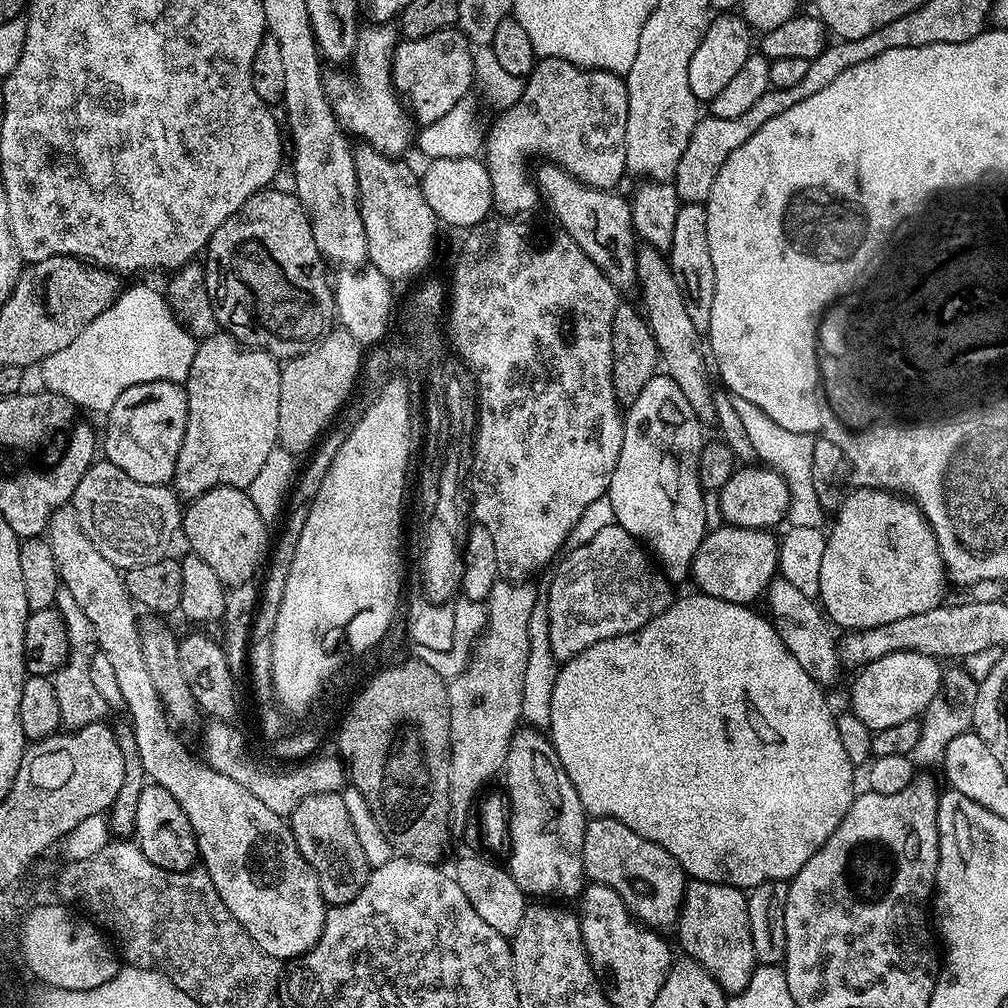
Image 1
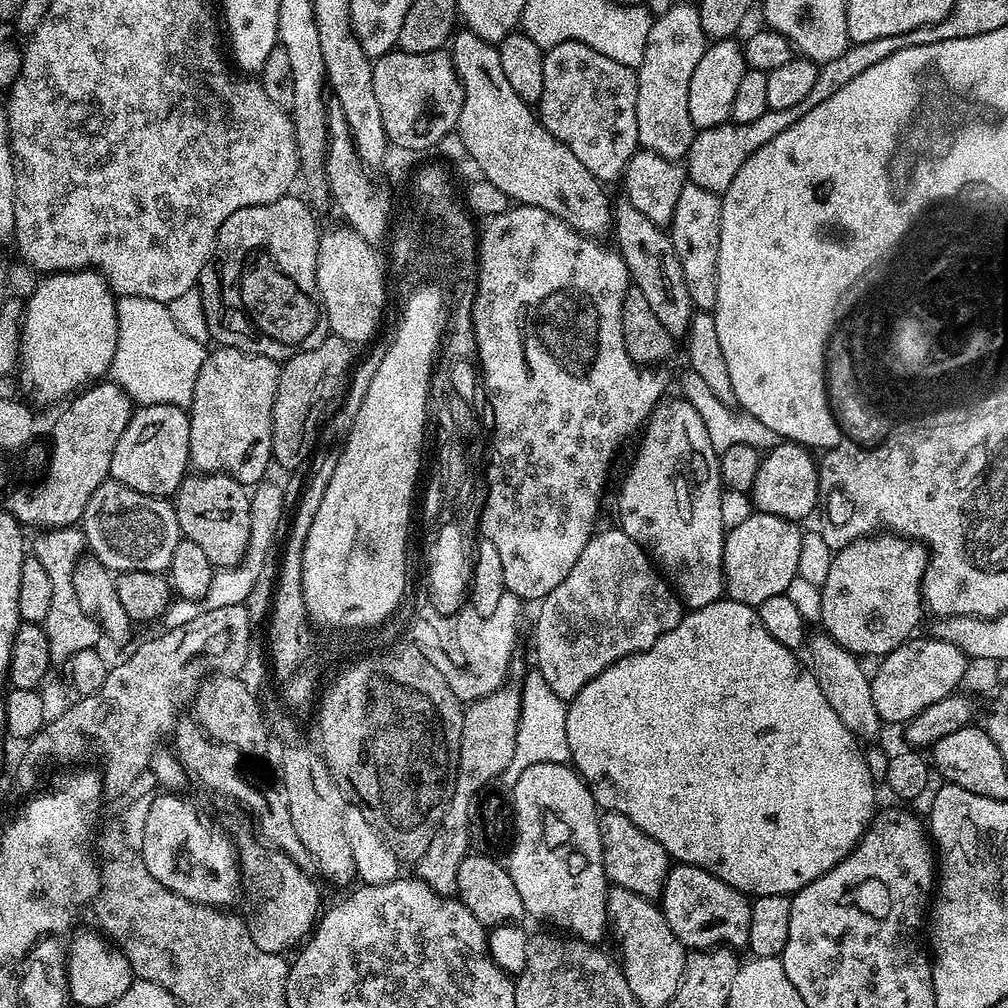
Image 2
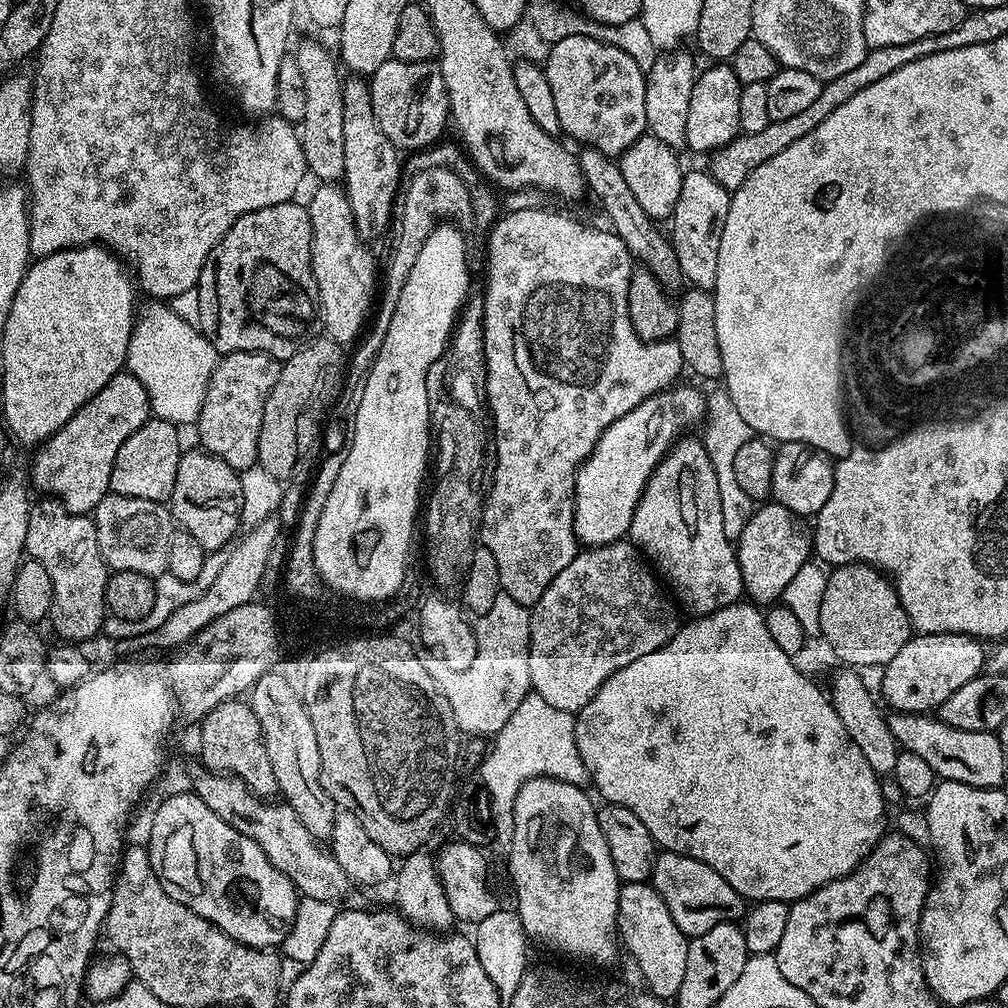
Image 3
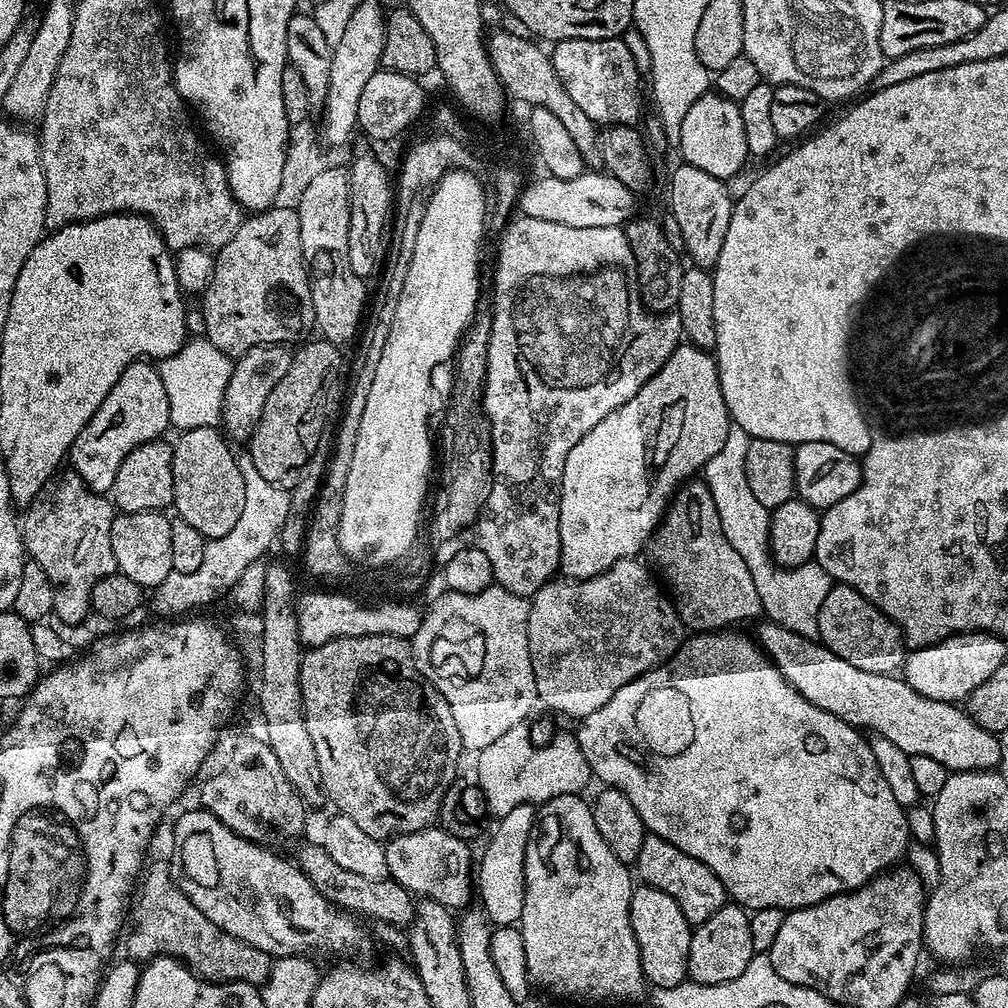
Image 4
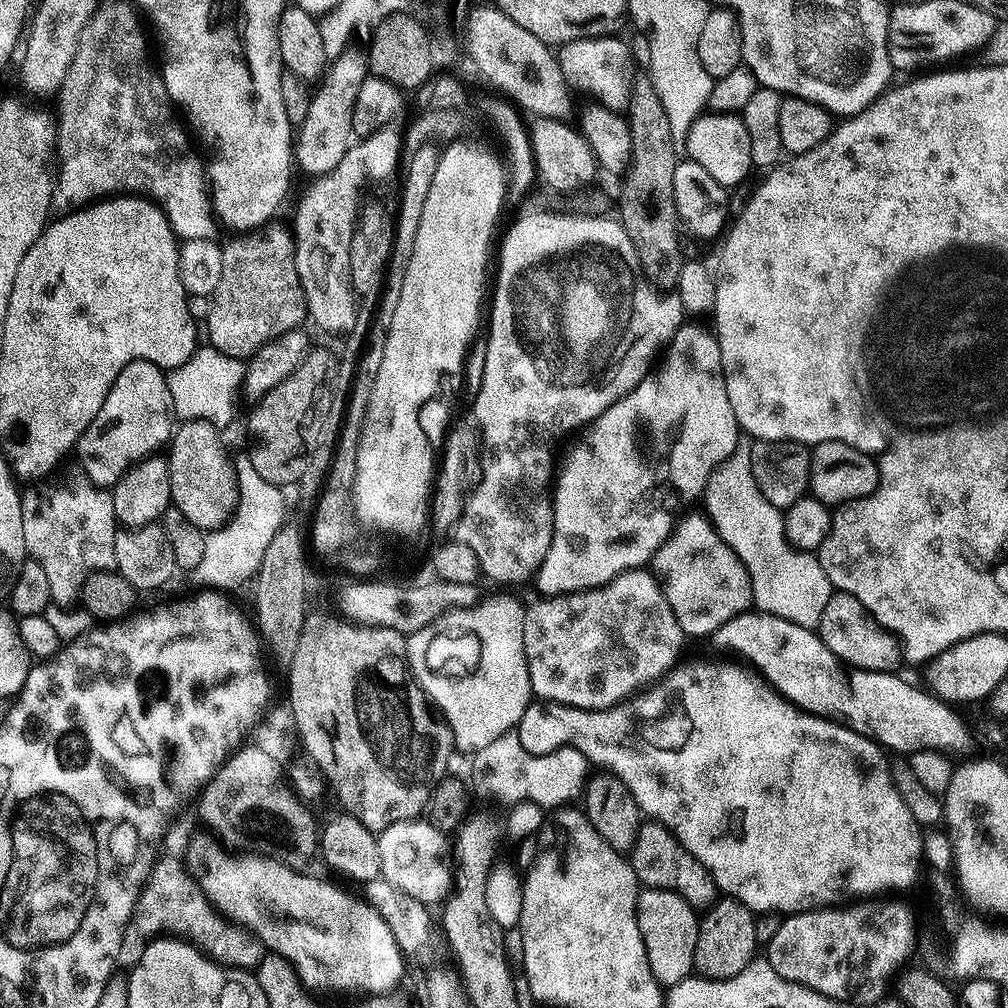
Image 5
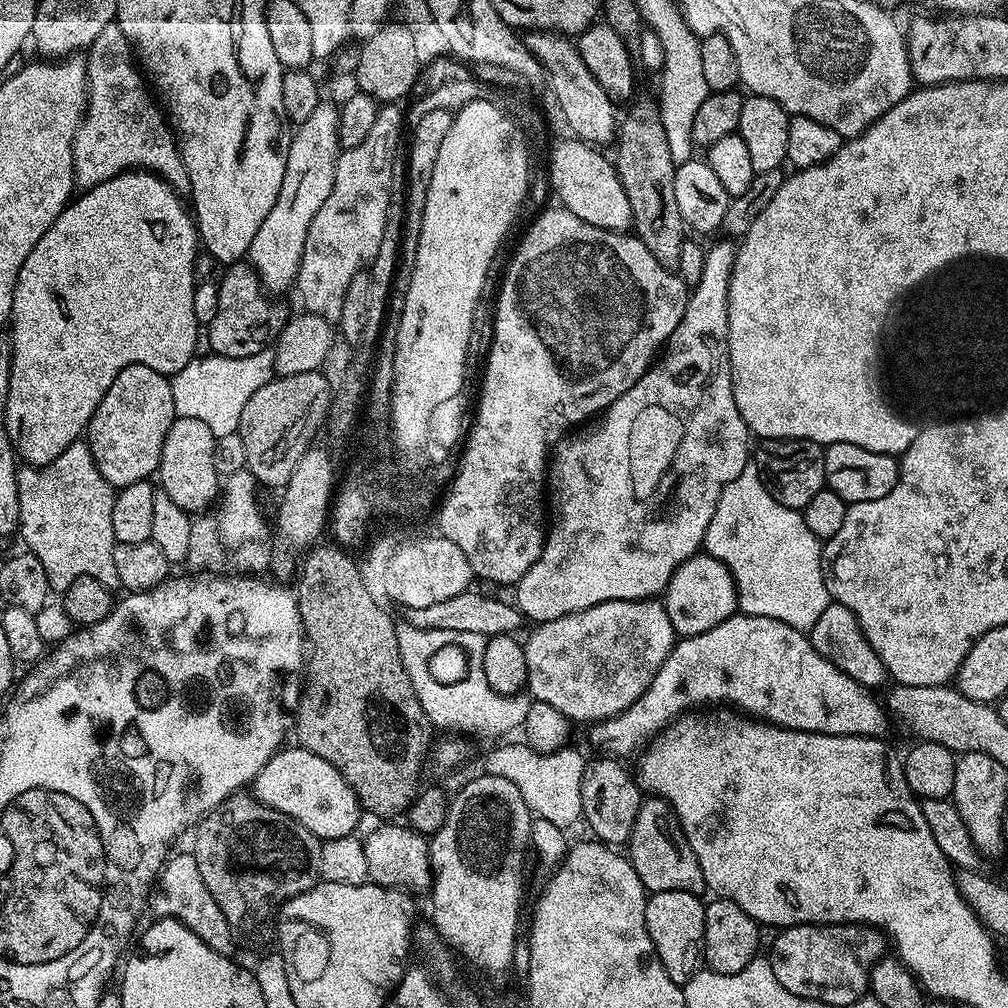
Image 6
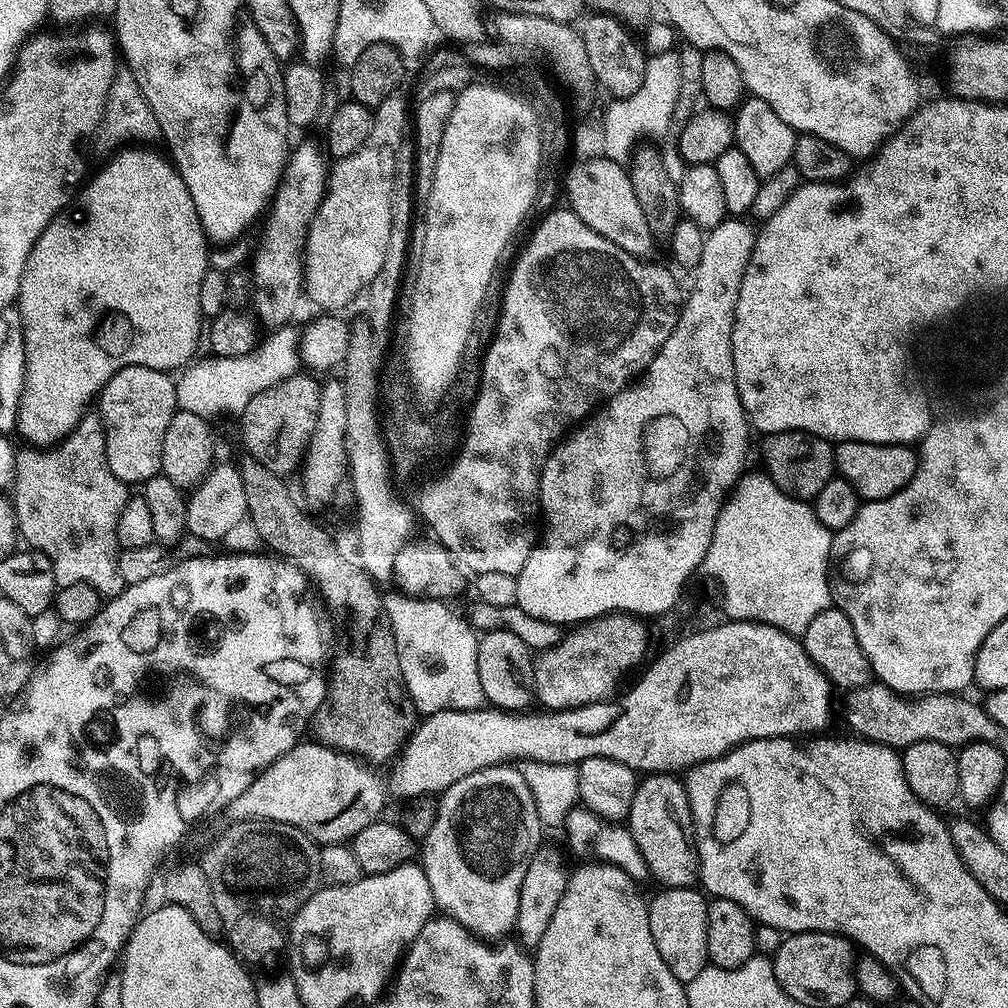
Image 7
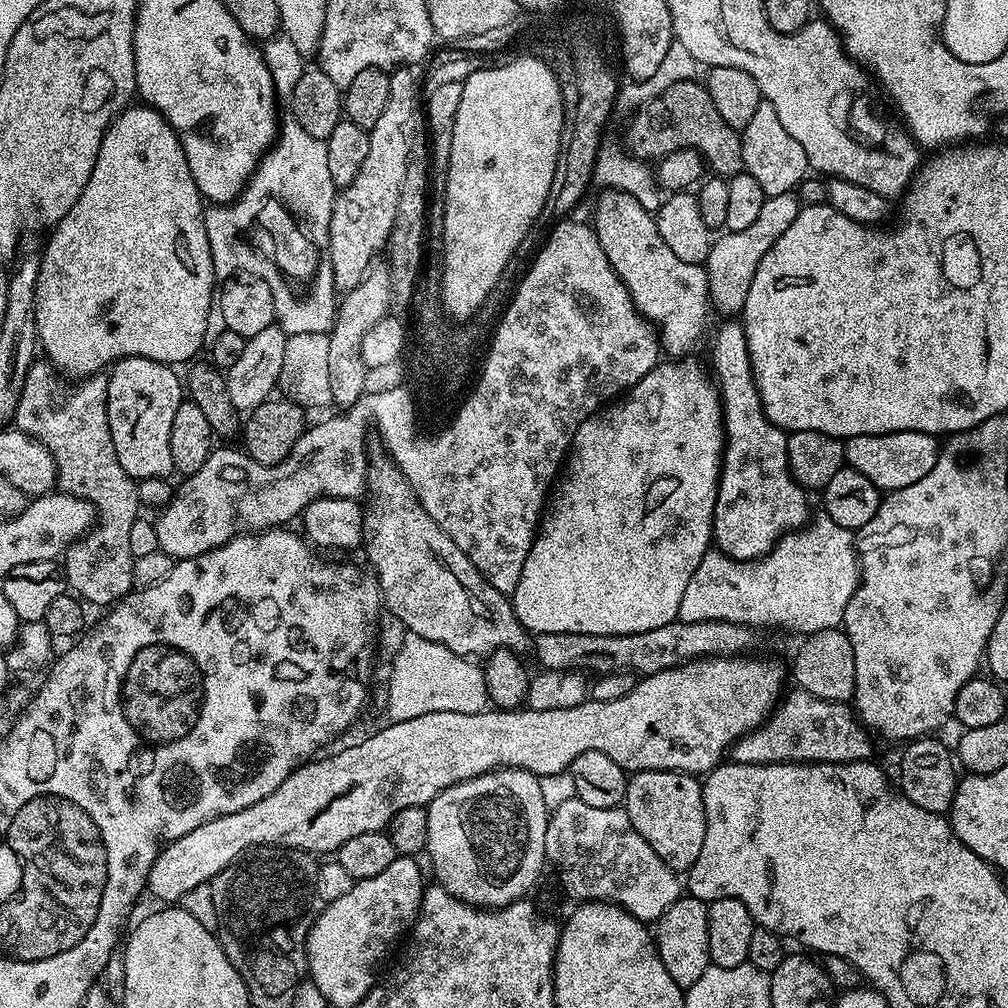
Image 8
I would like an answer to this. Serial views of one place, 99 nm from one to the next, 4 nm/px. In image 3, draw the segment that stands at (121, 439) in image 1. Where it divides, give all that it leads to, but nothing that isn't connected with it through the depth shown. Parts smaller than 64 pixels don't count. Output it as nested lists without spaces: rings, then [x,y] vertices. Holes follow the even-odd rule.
[[[149,418],[118,450],[114,470],[110,474],[110,489],[117,496],[146,498],[168,502],[172,499],[174,478],[178,478],[178,462],[182,455],[180,448],[181,429],[169,420]]]

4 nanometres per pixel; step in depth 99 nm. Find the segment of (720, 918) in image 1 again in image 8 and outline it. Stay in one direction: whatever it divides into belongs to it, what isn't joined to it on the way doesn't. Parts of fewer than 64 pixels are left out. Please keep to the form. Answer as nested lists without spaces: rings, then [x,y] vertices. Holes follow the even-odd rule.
[[[634,772],[628,776],[628,785],[626,786],[626,794],[624,795],[624,803],[622,805],[624,812],[630,818],[630,822],[634,826],[634,830],[638,830],[638,834],[642,834],[642,838],[646,838],[646,842],[650,842],[650,850],[654,850],[654,854],[658,854],[658,858],[662,858],[662,862],[666,862],[666,866],[670,866],[672,871],[677,874],[687,873],[689,868],[694,866],[694,862],[698,862],[698,854],[702,854],[702,842],[706,838],[706,810],[704,809],[704,790],[701,781],[697,779],[691,772]]]

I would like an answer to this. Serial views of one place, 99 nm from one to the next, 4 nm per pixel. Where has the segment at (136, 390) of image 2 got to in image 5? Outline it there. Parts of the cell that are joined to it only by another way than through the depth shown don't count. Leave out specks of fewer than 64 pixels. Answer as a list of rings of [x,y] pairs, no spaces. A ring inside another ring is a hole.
[[[211,346],[197,347],[192,357],[182,366],[167,373],[172,399],[172,411],[181,421],[205,420],[217,430],[236,416],[236,395],[240,396],[246,379],[244,360],[235,360]]]

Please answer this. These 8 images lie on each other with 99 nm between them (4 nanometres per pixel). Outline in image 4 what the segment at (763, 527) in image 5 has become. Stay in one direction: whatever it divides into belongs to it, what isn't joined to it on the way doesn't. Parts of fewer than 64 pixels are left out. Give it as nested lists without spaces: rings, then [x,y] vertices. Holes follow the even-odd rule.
[[[735,426],[731,428],[726,434],[726,442],[722,442],[722,450],[718,450],[718,454],[714,454],[714,458],[704,464],[702,479],[710,490],[710,496],[714,498],[714,510],[718,510],[718,522],[722,522],[722,534],[726,534],[726,542],[738,550],[742,562],[746,562],[746,570],[750,570],[750,578],[754,578],[754,590],[758,590],[763,615],[771,623],[780,624],[794,634],[816,640],[818,610],[822,610],[822,602],[833,588],[834,581],[815,562],[799,564],[796,568],[782,568],[773,560],[768,550],[770,510],[762,506],[758,498],[754,498],[750,482],[746,482],[749,439],[746,430]]]

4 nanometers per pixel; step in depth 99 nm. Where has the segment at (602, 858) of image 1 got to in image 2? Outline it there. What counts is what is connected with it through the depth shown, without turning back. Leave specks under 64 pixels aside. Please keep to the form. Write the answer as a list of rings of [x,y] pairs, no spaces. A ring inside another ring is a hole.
[[[605,811],[600,816],[600,837],[602,838],[602,854],[604,855],[604,873],[617,888],[634,890],[634,894],[645,896],[647,900],[655,901],[664,889],[668,877],[670,857],[650,834],[638,830],[626,814]]]

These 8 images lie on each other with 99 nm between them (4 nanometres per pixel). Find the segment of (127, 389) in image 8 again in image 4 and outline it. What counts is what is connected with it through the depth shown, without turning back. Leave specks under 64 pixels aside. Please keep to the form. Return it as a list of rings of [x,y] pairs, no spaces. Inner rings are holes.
[[[143,359],[135,360],[133,364],[126,366],[126,370],[122,370],[118,382],[114,382],[110,394],[106,394],[102,406],[98,406],[94,418],[90,418],[90,422],[86,422],[82,434],[78,434],[78,438],[74,438],[72,449],[66,457],[67,463],[70,465],[71,471],[77,472],[82,478],[82,482],[86,482],[86,486],[90,490],[101,494],[111,493],[114,478],[118,475],[118,466],[122,466],[126,454],[130,454],[130,450],[134,450],[146,442],[161,439],[165,435],[164,431],[169,431],[169,418],[170,402],[166,394],[166,386],[162,386],[159,367],[155,363],[145,362]]]

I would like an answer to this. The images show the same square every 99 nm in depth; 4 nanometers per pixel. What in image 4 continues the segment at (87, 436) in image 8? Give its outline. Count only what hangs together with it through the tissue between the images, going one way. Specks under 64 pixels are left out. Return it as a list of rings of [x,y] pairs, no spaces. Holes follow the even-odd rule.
[[[60,470],[56,475],[51,476],[46,486],[42,486],[42,490],[38,490],[36,497],[27,504],[23,512],[24,550],[38,566],[42,566],[42,570],[46,570],[46,578],[50,578],[50,586],[54,586],[52,610],[55,619],[64,623],[80,624],[92,612],[94,586],[99,580],[113,576],[118,570],[114,550],[110,546],[110,530],[114,515],[111,499],[107,495],[90,490],[77,472]]]

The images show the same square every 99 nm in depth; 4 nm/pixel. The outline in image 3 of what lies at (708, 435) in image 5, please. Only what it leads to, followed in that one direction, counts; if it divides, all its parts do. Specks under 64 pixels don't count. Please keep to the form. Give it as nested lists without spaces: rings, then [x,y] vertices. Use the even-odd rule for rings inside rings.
[[[676,386],[671,390],[658,393],[657,396],[646,398],[634,410],[630,410],[630,414],[622,414],[618,422],[614,422],[601,434],[594,450],[580,465],[576,472],[574,530],[577,541],[581,545],[596,548],[600,544],[612,544],[616,540],[623,540],[627,537],[632,515],[638,506],[650,474],[664,459],[664,453],[672,447],[677,437],[688,430],[683,430],[683,428],[688,428],[691,424],[699,425],[703,421],[705,393],[695,392],[692,388],[680,387]]]

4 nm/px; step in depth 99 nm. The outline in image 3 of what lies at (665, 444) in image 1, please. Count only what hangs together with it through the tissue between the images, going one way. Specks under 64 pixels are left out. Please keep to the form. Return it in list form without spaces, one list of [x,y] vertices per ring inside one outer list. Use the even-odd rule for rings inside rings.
[[[687,436],[673,443],[650,474],[632,515],[627,539],[636,545],[647,563],[665,581],[668,579],[677,588],[675,599],[681,605],[684,603],[693,617],[709,616],[714,610],[737,603],[745,591],[733,541],[729,540],[726,530],[722,530],[722,498],[718,498],[718,478],[714,466],[710,466],[710,454],[706,454],[703,439]]]

